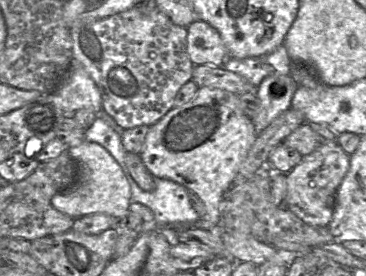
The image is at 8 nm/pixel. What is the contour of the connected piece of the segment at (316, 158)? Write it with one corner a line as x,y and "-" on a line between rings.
336,142
320,144
286,173
287,209
311,226
328,226
336,204
337,190
349,169
350,155

